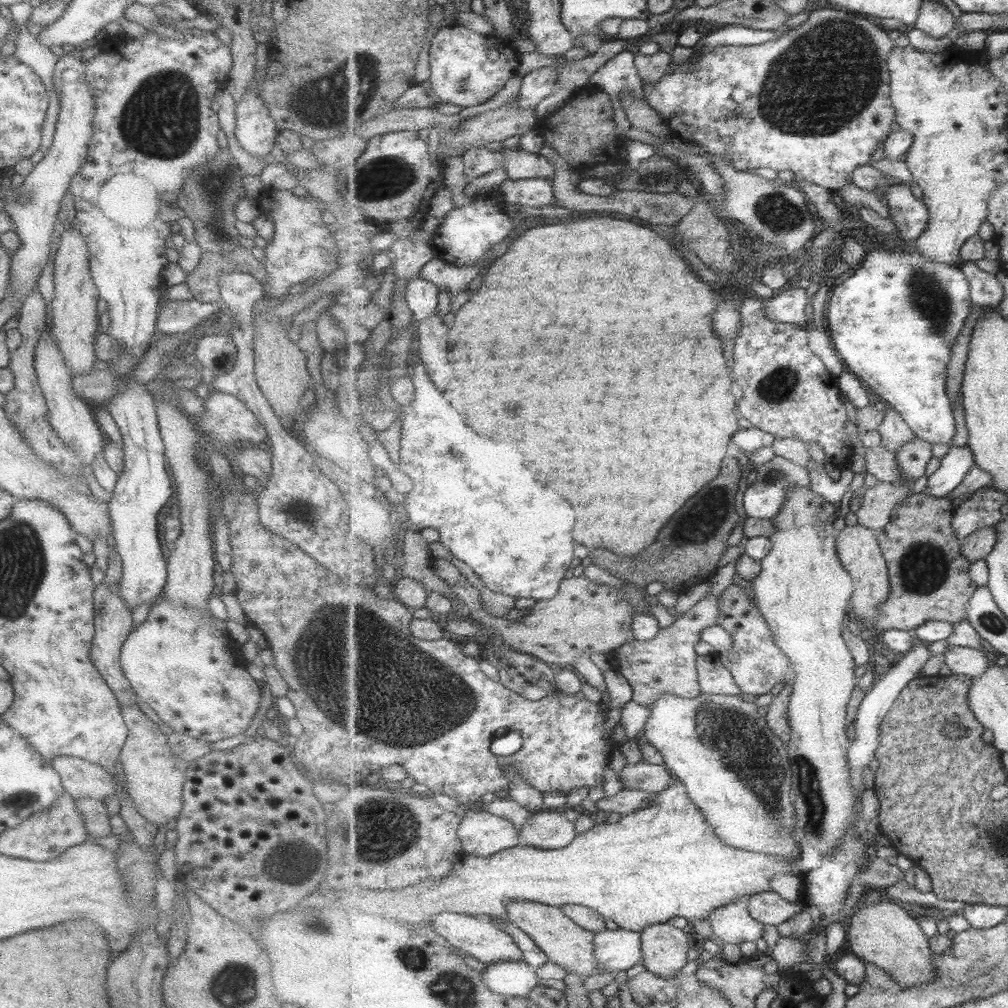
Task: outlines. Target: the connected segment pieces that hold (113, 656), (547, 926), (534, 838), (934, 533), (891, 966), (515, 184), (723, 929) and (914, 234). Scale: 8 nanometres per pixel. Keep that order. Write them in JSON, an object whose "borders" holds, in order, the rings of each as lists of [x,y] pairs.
{"borders":[[[[101,580],[97,586],[94,586],[92,592],[94,636],[89,650],[89,659],[95,665],[95,669],[99,672],[101,679],[112,691],[118,704],[131,706],[131,704],[138,702],[139,698],[134,694],[132,687],[124,678],[120,666],[120,649],[128,634],[132,632],[132,621],[131,612],[123,604],[121,596],[119,596],[119,587],[121,587],[119,583],[109,586],[105,580]]],[[[512,901],[508,905],[509,920],[524,930],[545,951],[549,961],[565,967],[571,974],[590,977],[599,975],[599,959],[595,955],[595,933],[579,926],[561,907],[528,901]]],[[[542,809],[533,813],[520,829],[525,846],[543,850],[566,847],[576,838],[575,823],[562,810]]],[[[921,492],[903,500],[895,508],[891,522],[880,531],[875,531],[890,571],[891,592],[887,602],[881,604],[880,618],[869,623],[868,629],[874,634],[879,636],[893,629],[915,632],[927,622],[949,622],[955,625],[968,619],[968,606],[978,586],[971,580],[969,568],[972,562],[962,553],[962,542],[953,528],[955,511],[948,497],[933,497]]],[[[863,893],[857,907],[849,915],[845,929],[852,952],[866,963],[873,963],[895,978],[902,986],[921,986],[934,982],[935,954],[931,950],[930,938],[923,932],[920,919],[911,918],[901,906],[886,899],[877,906],[867,906]]],[[[507,178],[499,186],[499,195],[503,201],[511,205],[528,205],[533,208],[543,206],[555,207],[554,180],[551,178],[531,178],[514,181]]],[[[744,898],[715,910],[709,921],[713,935],[725,943],[755,943],[765,934],[765,924],[751,916],[747,899]]],[[[893,184],[886,193],[891,220],[905,242],[914,243],[929,225],[929,210],[923,200],[917,200],[909,184]]]]}

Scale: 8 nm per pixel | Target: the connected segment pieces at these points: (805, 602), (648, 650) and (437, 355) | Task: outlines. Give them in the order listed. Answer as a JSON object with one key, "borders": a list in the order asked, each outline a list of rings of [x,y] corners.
{"borders":[[[[793,486],[789,488],[789,494],[787,494],[787,502],[783,504],[783,510],[773,516],[771,521],[773,525],[777,527],[777,532],[770,537],[773,541],[773,550],[763,560],[760,561],[762,564],[761,574],[754,580],[753,589],[755,596],[757,598],[757,603],[759,604],[759,609],[764,616],[767,625],[770,627],[771,633],[774,635],[774,642],[778,644],[779,648],[785,652],[786,656],[791,660],[793,664],[793,684],[792,684],[792,698],[789,703],[789,722],[791,722],[791,742],[792,745],[789,746],[788,752],[790,755],[789,764],[791,764],[791,769],[794,772],[794,788],[793,788],[793,799],[794,808],[796,809],[799,816],[799,826],[796,825],[795,838],[801,843],[806,843],[808,846],[816,849],[821,856],[831,856],[839,844],[843,842],[843,836],[849,832],[851,824],[853,824],[853,816],[857,812],[857,791],[851,783],[851,762],[849,761],[848,755],[852,746],[852,741],[849,740],[847,736],[847,706],[854,696],[854,691],[856,687],[859,686],[855,679],[855,666],[857,666],[854,655],[852,651],[847,648],[847,642],[843,640],[843,631],[846,628],[846,624],[849,623],[852,618],[850,614],[850,603],[851,597],[854,596],[855,585],[854,578],[851,576],[850,571],[847,570],[842,564],[842,559],[839,558],[838,552],[838,538],[835,531],[835,520],[839,516],[837,513],[837,504],[815,494],[812,488],[805,488],[805,486]]],[[[719,596],[701,599],[675,622],[659,630],[659,634],[649,641],[631,639],[628,644],[615,650],[613,664],[624,678],[628,679],[634,691],[633,702],[653,708],[653,704],[663,694],[682,698],[698,698],[701,688],[698,678],[698,657],[695,646],[700,635],[711,626],[719,623]]],[[[435,313],[416,324],[416,333],[420,342],[419,357],[433,376],[433,382],[445,390],[453,374],[453,366],[449,364],[449,328],[445,326],[443,317]]]]}

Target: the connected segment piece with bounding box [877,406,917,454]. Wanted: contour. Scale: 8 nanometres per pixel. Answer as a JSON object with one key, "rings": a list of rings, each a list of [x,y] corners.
{"rings":[[[887,406],[885,412],[886,416],[883,424],[877,431],[881,436],[881,444],[893,451],[893,454],[897,454],[903,445],[907,445],[909,441],[913,441],[917,436],[897,410]]]}

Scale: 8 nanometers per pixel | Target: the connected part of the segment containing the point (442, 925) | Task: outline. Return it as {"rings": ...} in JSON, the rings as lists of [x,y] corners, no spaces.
{"rings":[[[439,912],[431,916],[431,926],[439,936],[445,936],[453,946],[465,950],[467,954],[479,958],[481,962],[495,964],[495,962],[517,962],[523,960],[523,950],[505,929],[499,926],[499,921],[489,917],[473,914],[457,914],[457,912]]]}

